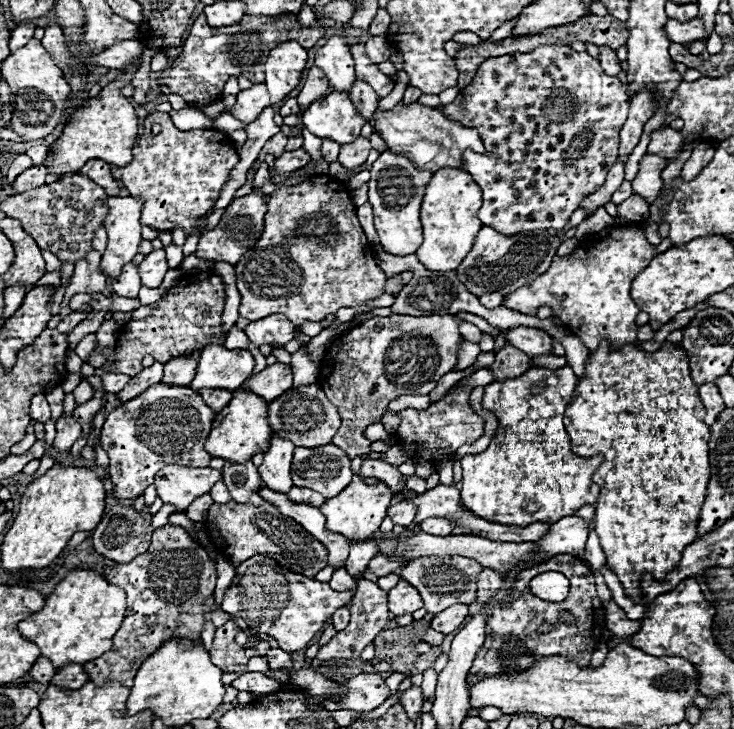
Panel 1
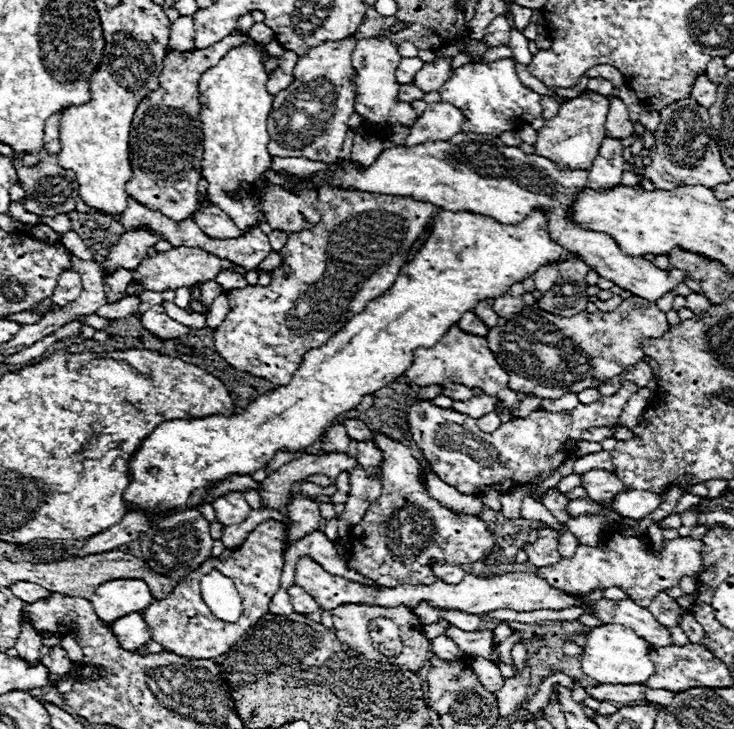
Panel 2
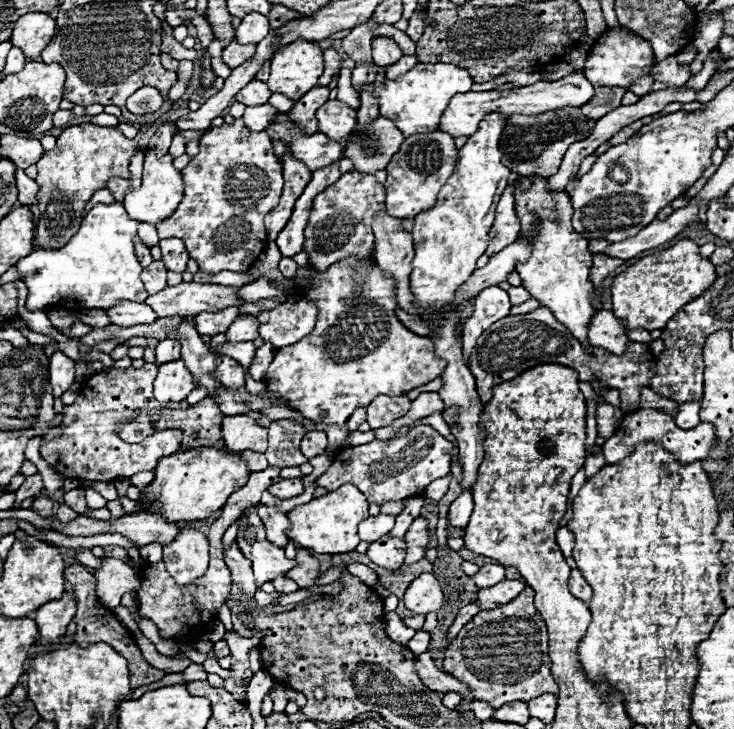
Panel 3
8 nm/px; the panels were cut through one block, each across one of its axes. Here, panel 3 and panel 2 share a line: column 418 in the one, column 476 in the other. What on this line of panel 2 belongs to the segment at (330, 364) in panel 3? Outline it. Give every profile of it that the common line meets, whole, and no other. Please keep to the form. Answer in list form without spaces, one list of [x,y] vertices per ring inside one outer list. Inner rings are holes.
[[[452,326],[440,338],[440,342],[436,346],[428,348],[428,350],[416,350],[414,352],[414,362],[404,376],[410,378],[412,382],[416,382],[418,386],[430,386],[430,384],[446,386],[448,382],[464,384],[464,386],[470,386],[470,388],[476,386],[486,394],[498,396],[508,410],[516,410],[520,406],[520,400],[516,398],[516,392],[508,388],[508,374],[496,362],[494,354],[488,348],[486,338],[466,334],[458,326]]]

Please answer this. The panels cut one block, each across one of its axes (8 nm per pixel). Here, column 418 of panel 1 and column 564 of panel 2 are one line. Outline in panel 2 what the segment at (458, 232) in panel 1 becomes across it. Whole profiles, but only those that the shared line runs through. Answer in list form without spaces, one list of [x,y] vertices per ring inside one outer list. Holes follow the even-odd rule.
[[[440,208],[432,224],[434,226],[428,240],[420,246],[414,258],[400,268],[396,282],[382,296],[368,302],[364,312],[354,314],[354,318],[350,318],[344,328],[324,346],[306,352],[288,386],[278,386],[276,390],[256,398],[240,414],[168,420],[156,426],[154,432],[142,442],[138,454],[130,458],[132,482],[124,494],[126,502],[130,504],[128,510],[142,508],[148,514],[158,514],[162,510],[178,512],[196,508],[202,504],[208,482],[222,480],[230,474],[252,474],[254,470],[264,468],[280,448],[304,452],[306,446],[322,438],[326,428],[330,428],[340,414],[356,408],[362,396],[374,394],[402,376],[410,368],[416,348],[432,348],[462,318],[462,314],[474,310],[480,300],[506,294],[512,284],[534,276],[542,266],[554,266],[568,258],[580,260],[578,254],[568,252],[550,238],[548,218],[540,208],[532,210],[520,224],[500,224],[482,214],[450,212]]]

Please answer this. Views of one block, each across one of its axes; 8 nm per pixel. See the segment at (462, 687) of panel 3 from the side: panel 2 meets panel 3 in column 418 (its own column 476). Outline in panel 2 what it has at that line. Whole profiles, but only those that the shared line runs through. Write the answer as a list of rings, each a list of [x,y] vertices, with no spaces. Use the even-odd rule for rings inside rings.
[[[472,656],[472,670],[478,676],[478,682],[482,686],[486,686],[486,690],[490,690],[490,692],[498,690],[498,686],[502,686],[502,682],[504,682],[498,666],[482,656]]]

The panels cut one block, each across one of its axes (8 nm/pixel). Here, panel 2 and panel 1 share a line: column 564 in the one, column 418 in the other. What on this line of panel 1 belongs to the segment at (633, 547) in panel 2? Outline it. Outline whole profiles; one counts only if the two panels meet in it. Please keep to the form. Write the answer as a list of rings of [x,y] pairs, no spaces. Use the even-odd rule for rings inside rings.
[[[422,556],[416,560],[410,560],[400,578],[404,582],[410,582],[422,596],[424,600],[424,608],[428,612],[442,612],[448,606],[454,604],[472,604],[476,600],[476,578],[482,572],[482,564],[478,564],[476,560],[464,558],[464,556]]]

